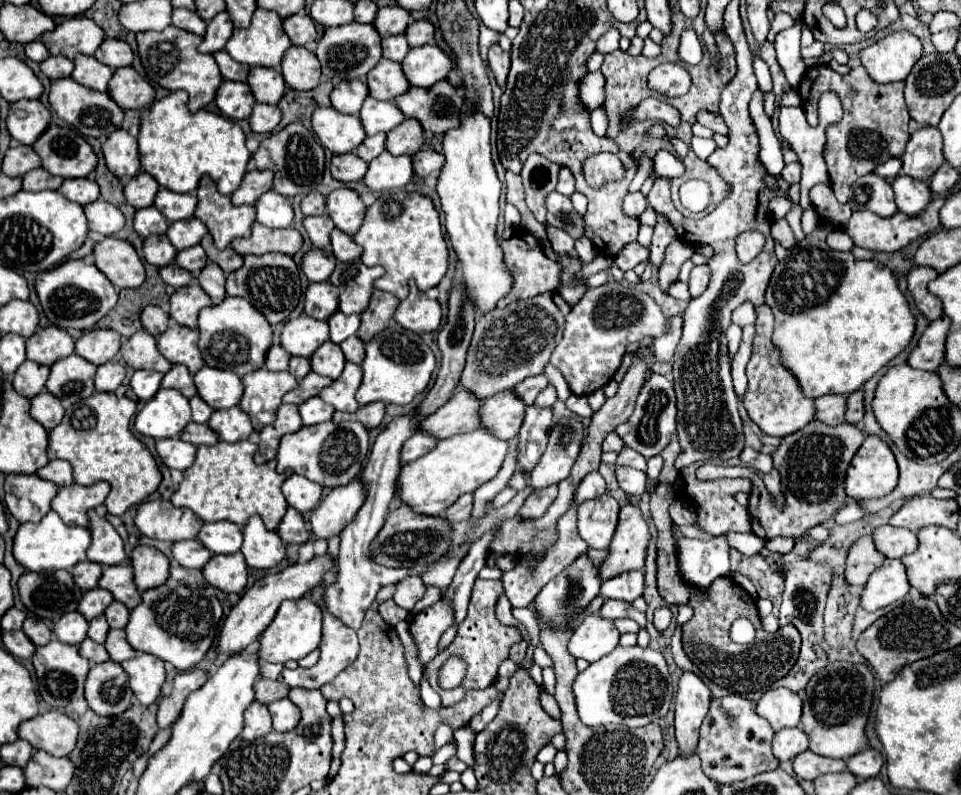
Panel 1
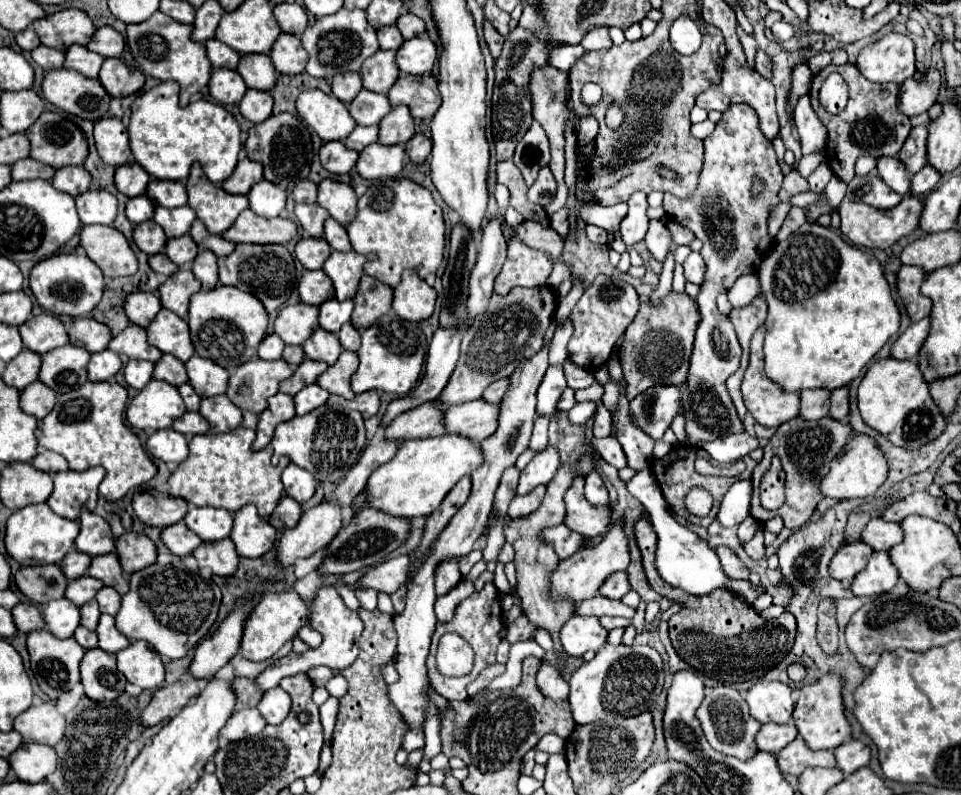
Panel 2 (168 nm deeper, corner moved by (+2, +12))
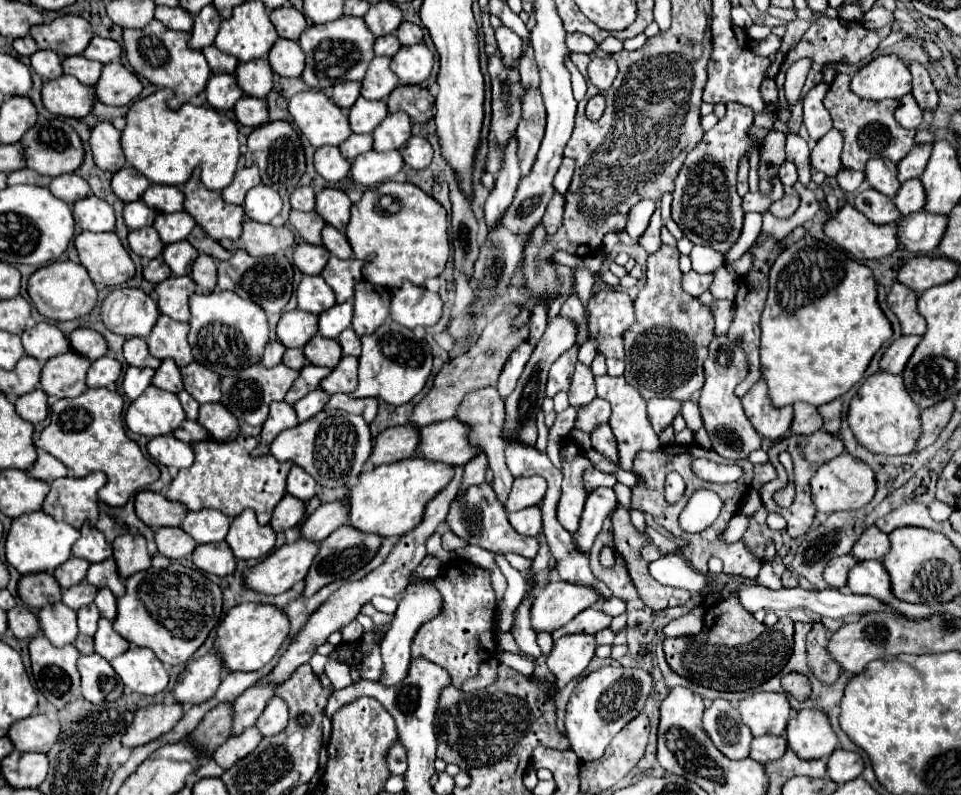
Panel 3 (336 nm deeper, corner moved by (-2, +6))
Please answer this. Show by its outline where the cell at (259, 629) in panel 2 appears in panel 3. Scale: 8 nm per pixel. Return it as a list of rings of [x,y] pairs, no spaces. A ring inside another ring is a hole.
[[[241,603],[233,607],[227,617],[221,621],[217,629],[215,651],[221,653],[227,671],[257,671],[267,665],[277,651],[281,649],[283,641],[287,639],[291,629],[289,617],[283,609],[265,603]]]

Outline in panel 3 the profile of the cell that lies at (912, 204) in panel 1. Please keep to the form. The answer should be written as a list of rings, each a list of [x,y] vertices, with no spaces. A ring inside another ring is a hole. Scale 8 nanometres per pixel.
[[[873,159],[865,169],[865,177],[873,189],[887,197],[895,197],[901,183],[897,179],[897,165],[889,163],[889,159]]]

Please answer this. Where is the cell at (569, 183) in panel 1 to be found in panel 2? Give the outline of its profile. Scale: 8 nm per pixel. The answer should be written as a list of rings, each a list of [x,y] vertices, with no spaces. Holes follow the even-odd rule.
[[[535,67],[533,73],[531,73],[531,81],[529,81],[529,91],[531,91],[531,103],[533,103],[533,117],[543,125],[547,137],[549,137],[549,143],[551,143],[551,171],[555,175],[555,181],[557,181],[557,193],[553,197],[553,201],[549,205],[545,205],[545,211],[547,215],[553,215],[555,211],[559,211],[561,207],[565,207],[565,201],[567,201],[567,185],[563,181],[565,177],[565,157],[563,157],[563,145],[565,145],[565,139],[563,139],[563,127],[565,127],[565,121],[573,115],[565,109],[565,87],[567,87],[567,81],[569,81],[569,75],[567,73],[561,73],[557,69],[551,69],[551,67]]]

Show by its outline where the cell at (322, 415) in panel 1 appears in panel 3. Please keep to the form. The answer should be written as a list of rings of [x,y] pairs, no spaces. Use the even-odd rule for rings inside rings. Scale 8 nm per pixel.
[[[317,389],[317,391],[311,391],[309,395],[305,395],[301,401],[297,401],[293,407],[297,411],[297,419],[299,421],[307,421],[311,419],[313,415],[317,415],[329,401],[329,393]]]

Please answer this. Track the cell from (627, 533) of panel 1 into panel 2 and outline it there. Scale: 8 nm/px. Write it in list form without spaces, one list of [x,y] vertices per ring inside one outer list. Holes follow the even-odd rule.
[[[615,525],[605,539],[595,547],[583,547],[573,557],[567,557],[565,561],[559,561],[557,569],[551,575],[551,597],[553,599],[565,599],[565,601],[583,601],[589,597],[595,597],[599,587],[605,583],[605,579],[617,571],[625,571],[629,565],[629,549],[627,549],[627,537],[621,529],[621,525]]]

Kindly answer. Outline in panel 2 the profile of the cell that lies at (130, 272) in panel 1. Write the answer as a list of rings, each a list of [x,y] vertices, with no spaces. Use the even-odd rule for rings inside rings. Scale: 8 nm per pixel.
[[[85,225],[79,243],[87,257],[103,271],[105,277],[123,277],[137,273],[137,257],[125,235],[111,225]]]

